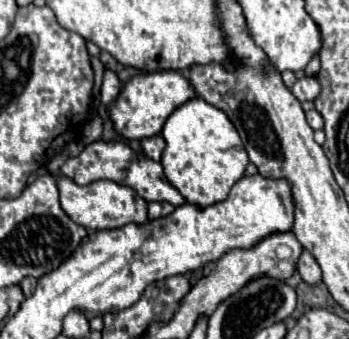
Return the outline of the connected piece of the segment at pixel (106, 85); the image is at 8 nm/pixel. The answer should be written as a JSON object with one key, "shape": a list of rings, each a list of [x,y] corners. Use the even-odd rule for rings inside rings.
{"shape":[[[112,70],[104,72],[104,82],[102,82],[102,102],[112,104],[120,94],[120,80]]]}

